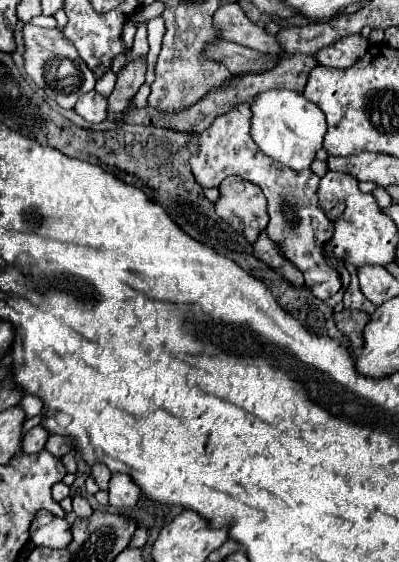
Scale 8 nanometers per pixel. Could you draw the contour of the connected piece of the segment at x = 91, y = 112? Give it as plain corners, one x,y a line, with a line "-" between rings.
96,90
80,96
78,102
76,102
76,106
74,106
74,110
76,110
86,122
94,122
94,124
106,120
106,116
108,116
106,108
108,108
106,98
100,96

